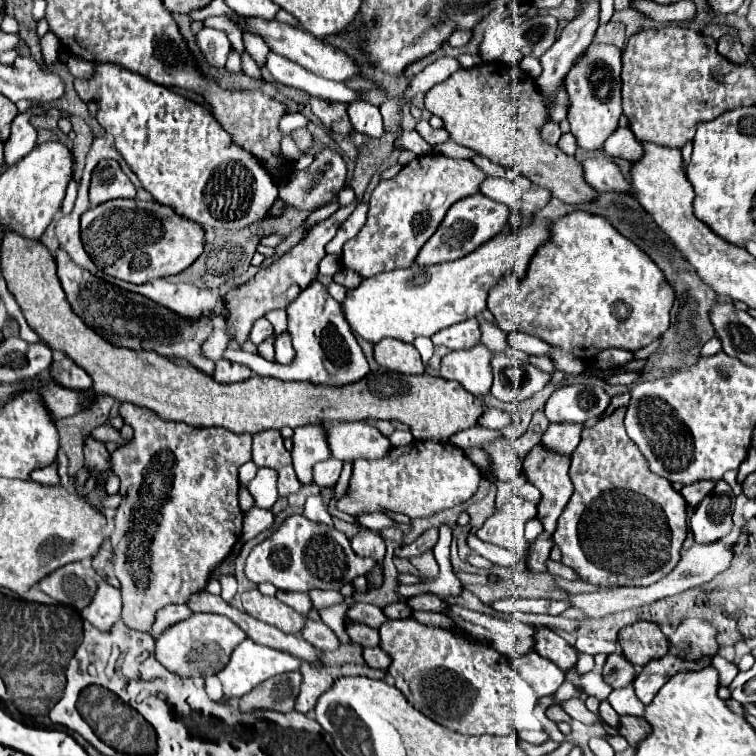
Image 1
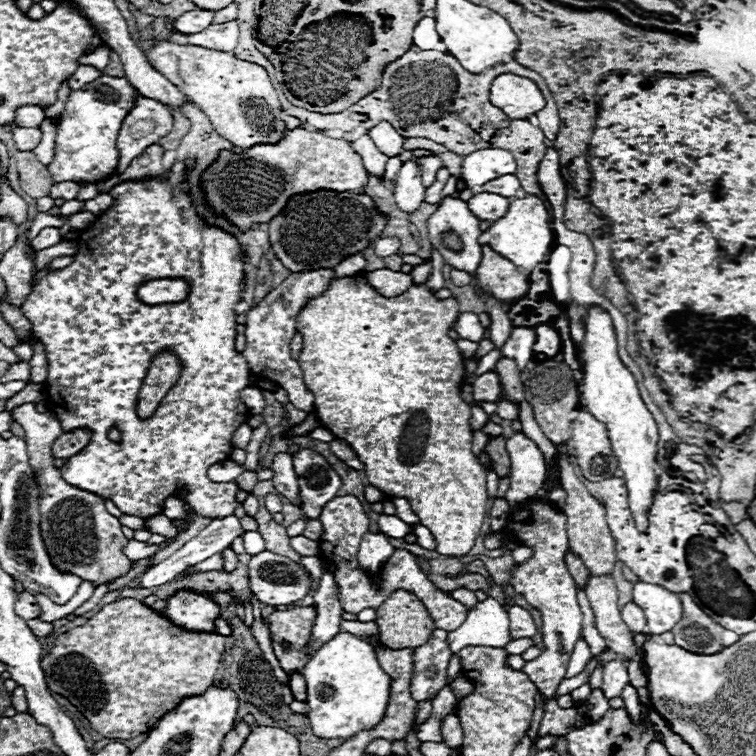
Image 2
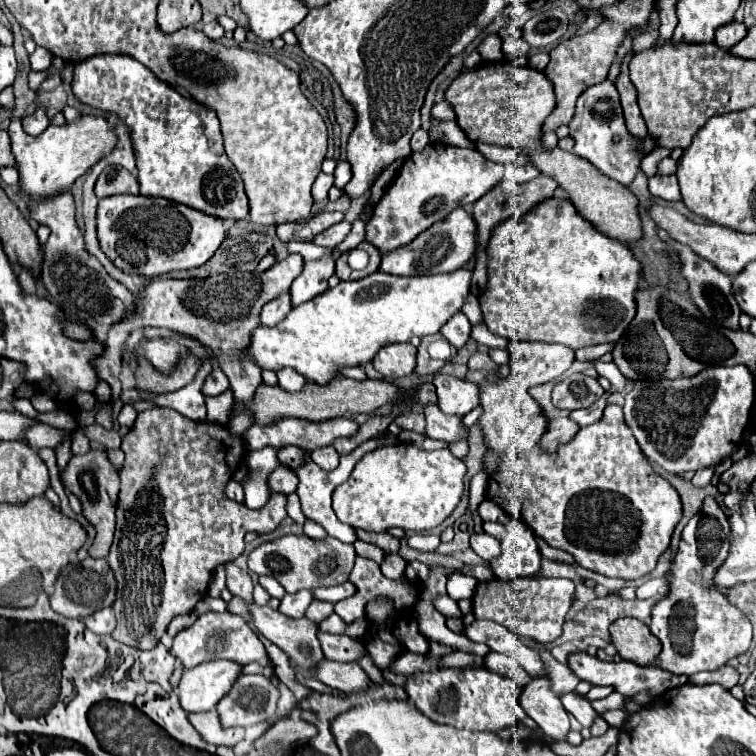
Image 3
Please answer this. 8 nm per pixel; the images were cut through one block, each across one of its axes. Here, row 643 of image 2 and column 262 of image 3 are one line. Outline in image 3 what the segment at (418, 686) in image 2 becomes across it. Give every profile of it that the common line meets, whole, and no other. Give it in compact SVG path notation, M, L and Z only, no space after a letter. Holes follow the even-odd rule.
M340 416L340 418L332 418L332 420L326 420L326 422L308 422L308 420L296 420L296 418L284 418L284 420L278 420L276 424L272 426L250 426L250 430L246 430L244 434L244 442L248 446L248 450L260 450L264 446L276 446L276 448L282 448L282 446L298 446L298 448L304 448L304 450L316 450L316 448L322 448L322 446L330 446L336 438L348 438L348 436L354 436L358 432L358 424L350 418L350 416Z

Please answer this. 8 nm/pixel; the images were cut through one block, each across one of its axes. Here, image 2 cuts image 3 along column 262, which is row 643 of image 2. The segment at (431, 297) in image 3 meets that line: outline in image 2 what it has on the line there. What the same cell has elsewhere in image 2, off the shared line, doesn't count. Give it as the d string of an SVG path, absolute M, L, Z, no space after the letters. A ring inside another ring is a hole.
M336 634L318 654L310 658L302 676L308 686L308 720L318 738L350 738L360 730L374 728L386 712L390 696L390 676L382 670L374 648L350 634Z

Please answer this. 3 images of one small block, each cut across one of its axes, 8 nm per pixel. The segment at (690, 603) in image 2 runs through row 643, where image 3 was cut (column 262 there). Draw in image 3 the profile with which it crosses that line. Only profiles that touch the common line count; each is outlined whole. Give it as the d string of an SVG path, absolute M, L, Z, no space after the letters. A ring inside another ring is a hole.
M240 676L234 688L218 702L222 726L250 726L274 718L280 698L276 676Z

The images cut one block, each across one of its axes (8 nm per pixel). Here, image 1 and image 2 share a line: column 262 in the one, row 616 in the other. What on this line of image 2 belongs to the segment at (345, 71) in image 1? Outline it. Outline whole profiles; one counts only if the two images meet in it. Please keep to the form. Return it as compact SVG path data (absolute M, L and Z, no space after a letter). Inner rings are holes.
M22 592L18 596L14 608L16 608L16 614L20 618L24 618L24 620L32 620L32 618L38 618L42 614L42 608L38 606L36 598L32 594L28 594L28 592Z

